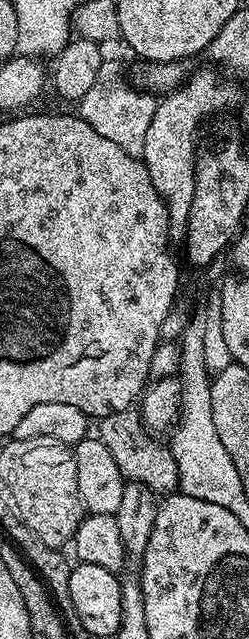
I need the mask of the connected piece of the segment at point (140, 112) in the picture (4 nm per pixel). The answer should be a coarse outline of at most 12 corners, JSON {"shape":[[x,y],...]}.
{"shape":[[104,60],[77,113],[142,158],[157,97]]}

